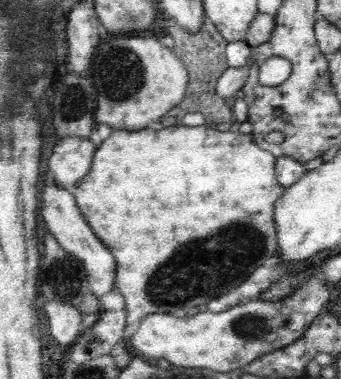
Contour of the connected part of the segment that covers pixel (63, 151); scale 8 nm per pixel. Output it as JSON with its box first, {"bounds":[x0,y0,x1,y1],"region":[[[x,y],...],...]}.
{"bounds":[49,137,98,192],"region":[[[79,137],[63,138],[49,160],[50,176],[59,186],[73,192],[91,174],[98,147]]]}

